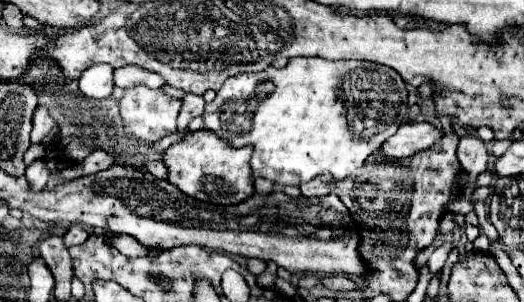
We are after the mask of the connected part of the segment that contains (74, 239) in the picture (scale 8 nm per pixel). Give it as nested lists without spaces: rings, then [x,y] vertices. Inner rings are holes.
[[[71,225],[63,239],[65,239],[67,245],[81,245],[87,237],[89,237],[89,233],[87,233],[87,229],[83,225]]]

